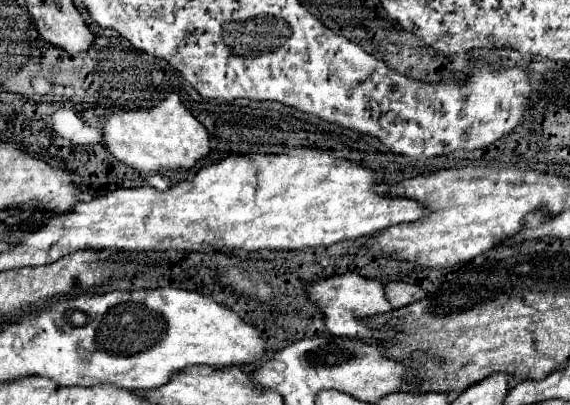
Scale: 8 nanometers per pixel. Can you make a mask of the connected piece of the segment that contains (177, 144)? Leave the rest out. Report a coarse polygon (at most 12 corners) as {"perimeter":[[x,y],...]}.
{"perimeter":[[177,93],[113,111],[103,145],[127,167],[173,175],[211,153]]}

